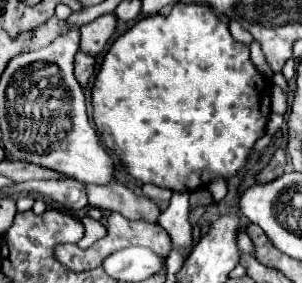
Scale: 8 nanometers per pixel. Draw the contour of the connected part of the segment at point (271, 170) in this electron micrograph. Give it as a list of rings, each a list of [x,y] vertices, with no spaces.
[[[277,149],[275,155],[271,157],[271,161],[267,163],[267,167],[261,169],[255,175],[255,181],[257,183],[269,183],[269,181],[277,179],[279,175],[283,175],[283,171],[285,171],[285,151],[283,149]]]

